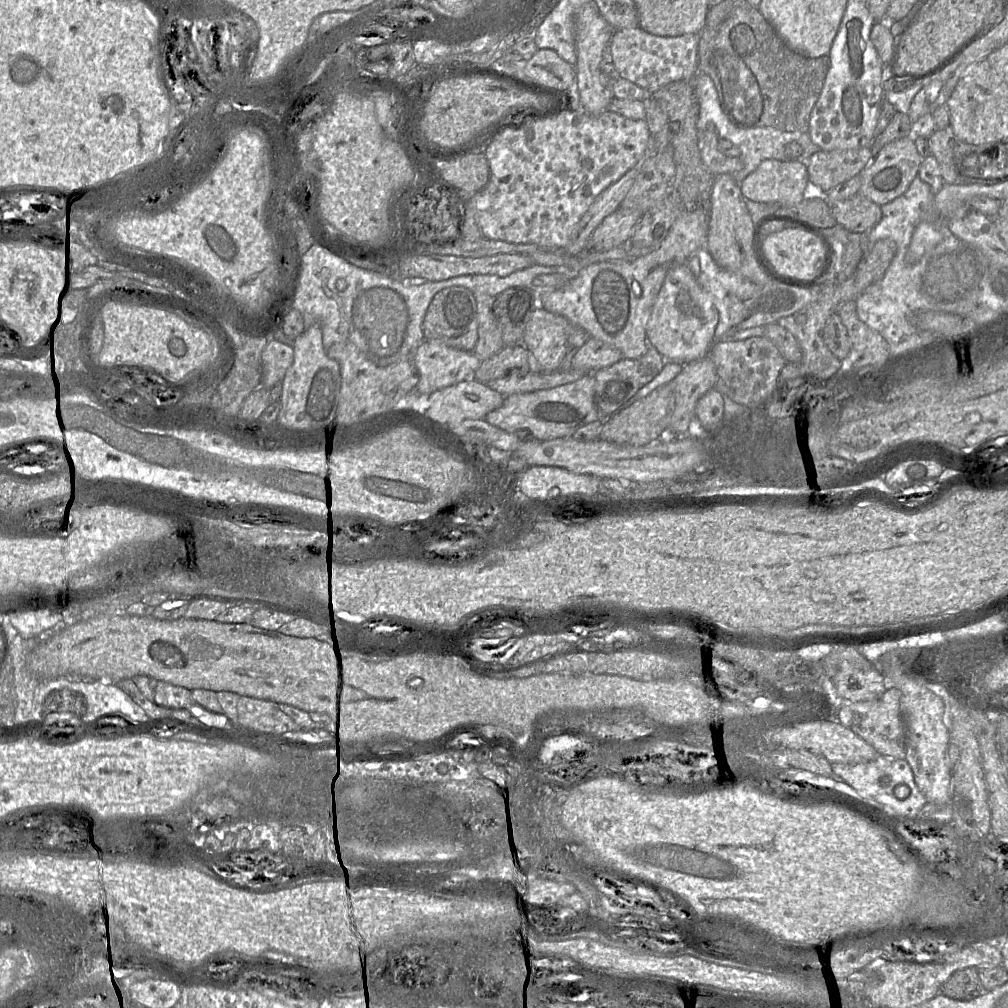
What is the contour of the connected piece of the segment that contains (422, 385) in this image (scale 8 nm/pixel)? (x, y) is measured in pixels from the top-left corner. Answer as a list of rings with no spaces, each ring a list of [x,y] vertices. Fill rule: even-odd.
[[[425,339],[414,354],[414,365],[419,373],[416,389],[421,394],[430,395],[461,381],[475,380],[474,373],[480,363],[473,351]]]

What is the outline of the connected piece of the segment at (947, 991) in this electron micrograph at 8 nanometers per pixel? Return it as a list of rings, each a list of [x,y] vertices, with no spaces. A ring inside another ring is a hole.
[[[977,968],[954,972],[941,987],[942,994],[959,1000],[971,1000],[984,991]]]

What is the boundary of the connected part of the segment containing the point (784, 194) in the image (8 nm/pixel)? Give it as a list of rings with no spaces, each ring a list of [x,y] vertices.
[[[764,160],[739,184],[739,188],[745,199],[754,202],[795,205],[805,199],[804,191],[809,182],[807,166],[797,160]]]

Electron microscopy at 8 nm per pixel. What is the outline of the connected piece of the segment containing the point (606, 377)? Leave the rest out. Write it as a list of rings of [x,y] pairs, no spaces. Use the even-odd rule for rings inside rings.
[[[648,348],[647,352],[639,359],[625,359],[592,372],[595,377],[594,403],[599,412],[598,421],[606,421],[622,409],[622,405],[630,400],[642,387],[652,381],[664,368],[667,360],[655,348]]]

